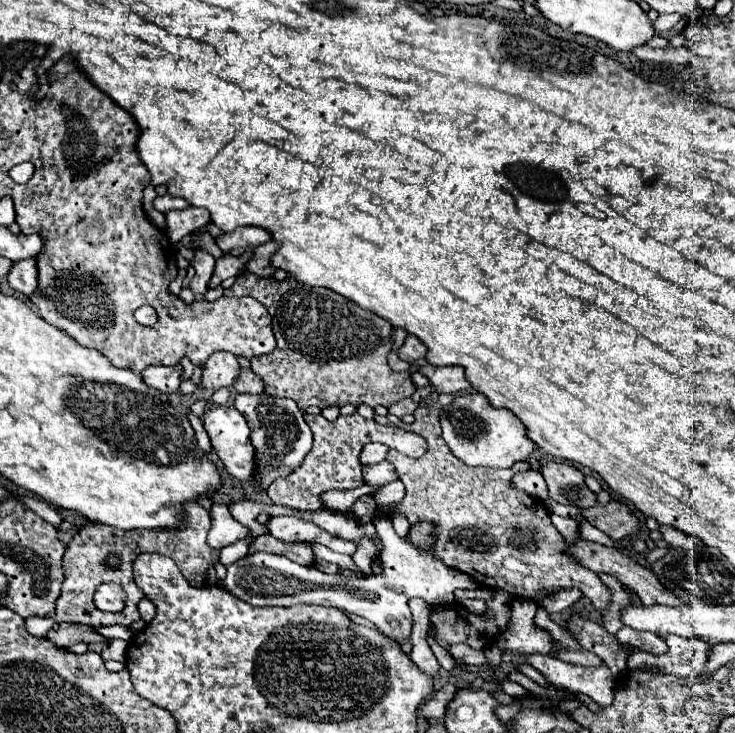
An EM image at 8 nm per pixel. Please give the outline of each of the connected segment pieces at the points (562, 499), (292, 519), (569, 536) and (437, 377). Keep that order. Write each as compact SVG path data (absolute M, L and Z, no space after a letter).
M542 456L538 464L552 500L560 504L574 504L578 508L590 508L596 504L596 494L588 490L584 484L584 474L576 466L556 462L546 456Z
M274 516L266 526L268 526L270 534L274 538L278 538L280 542L314 542L328 546L334 552L350 554L350 556L356 550L354 542L334 538L320 526L316 526L312 522L304 522L300 516Z
M550 514L550 518L552 518L552 524L564 534L568 544L574 544L578 540L578 522L576 520L562 518L562 516L556 516L556 514Z
M422 366L420 372L424 376L428 376L430 384L436 388L436 392L446 392L446 394L458 394L470 388L470 382L466 380L466 374L462 370L462 366L446 366L446 368L438 368L438 366Z

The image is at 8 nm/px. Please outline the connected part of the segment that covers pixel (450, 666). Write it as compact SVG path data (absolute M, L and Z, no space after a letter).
M430 628L426 634L426 640L434 652L434 655L436 656L441 667L447 671L452 671L455 668L455 659L450 656L450 654L446 653L446 650L437 643L435 638L431 637Z

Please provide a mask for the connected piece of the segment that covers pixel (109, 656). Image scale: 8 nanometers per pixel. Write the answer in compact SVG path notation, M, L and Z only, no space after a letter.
M112 638L112 640L108 642L108 646L102 650L102 658L104 658L104 660L120 660L120 662L124 662L124 658L126 658L126 648L128 648L128 642Z

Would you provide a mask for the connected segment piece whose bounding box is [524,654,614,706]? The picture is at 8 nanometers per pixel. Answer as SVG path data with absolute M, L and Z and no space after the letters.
M530 654L530 658L524 660L532 664L538 672L542 672L552 686L564 688L574 694L586 694L600 706L610 706L614 698L614 676L608 666L584 668L546 654Z

